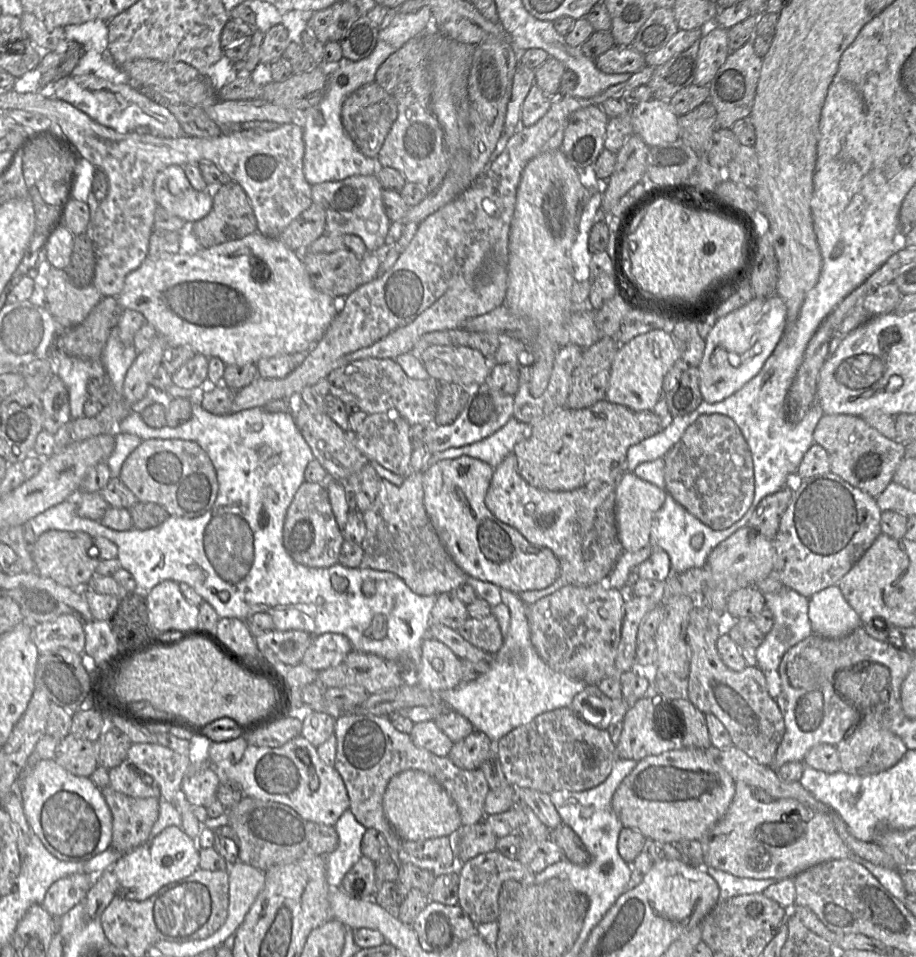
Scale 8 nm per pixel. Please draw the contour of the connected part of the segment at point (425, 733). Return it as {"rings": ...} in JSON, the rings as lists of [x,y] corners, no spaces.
{"rings":[[[434,720],[415,723],[409,735],[417,747],[424,748],[440,757],[448,757],[454,744],[451,739],[438,728]]]}

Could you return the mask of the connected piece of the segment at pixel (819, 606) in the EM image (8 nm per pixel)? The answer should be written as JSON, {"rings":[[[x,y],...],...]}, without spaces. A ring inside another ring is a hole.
{"rings":[[[838,584],[809,598],[808,617],[813,633],[826,638],[846,636],[862,625],[858,614],[846,601]]]}

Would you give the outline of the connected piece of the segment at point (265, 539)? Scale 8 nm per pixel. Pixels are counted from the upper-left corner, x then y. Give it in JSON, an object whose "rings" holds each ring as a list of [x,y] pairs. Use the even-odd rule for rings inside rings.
{"rings":[[[174,383],[165,391],[160,391],[157,388],[150,385],[148,387],[146,395],[140,401],[130,406],[131,413],[120,423],[119,432],[115,436],[114,450],[112,454],[107,458],[106,463],[110,469],[110,477],[119,478],[124,461],[144,440],[181,439],[195,442],[208,454],[217,473],[219,491],[216,501],[210,510],[208,510],[205,514],[197,518],[182,518],[177,516],[169,516],[161,525],[147,530],[137,530],[132,528],[128,531],[116,531],[108,527],[105,527],[99,521],[94,521],[88,518],[80,517],[76,512],[75,500],[68,499],[47,509],[46,511],[38,514],[37,516],[28,521],[36,538],[38,538],[42,533],[48,530],[83,531],[91,535],[93,538],[107,538],[117,545],[117,558],[120,561],[122,568],[129,571],[133,575],[136,581],[137,589],[139,591],[150,591],[156,585],[166,580],[172,580],[177,583],[184,582],[190,585],[203,598],[204,601],[208,602],[214,608],[220,619],[238,618],[246,621],[255,613],[265,612],[272,617],[274,629],[279,631],[302,630],[309,633],[312,636],[319,636],[324,633],[339,633],[346,636],[349,639],[352,645],[352,650],[364,653],[371,653],[387,660],[396,661],[401,665],[401,667],[405,671],[406,679],[413,677],[415,673],[419,670],[421,664],[422,641],[429,634],[429,627],[431,624],[431,611],[435,602],[437,601],[438,595],[417,595],[406,585],[406,583],[399,576],[388,571],[378,571],[373,570],[371,568],[348,568],[341,565],[339,562],[327,568],[312,568],[295,562],[287,553],[283,545],[283,528],[288,507],[290,506],[294,498],[294,495],[296,494],[300,485],[305,481],[305,469],[309,462],[314,459],[314,455],[312,453],[311,448],[305,441],[303,435],[301,434],[299,428],[297,427],[293,413],[272,413],[266,411],[263,407],[254,407],[250,409],[241,410],[237,413],[214,415],[204,410],[199,403],[200,397],[203,395],[203,392],[204,389],[201,387],[185,389],[175,385]],[[174,398],[187,398],[193,402],[192,415],[187,422],[174,428],[168,426],[164,426],[161,428],[151,428],[143,421],[141,417],[141,412],[145,408],[156,402],[161,402],[164,405],[166,405],[170,402],[170,400]],[[366,580],[373,580],[376,582],[376,593],[372,597],[366,597],[362,593],[362,584]]]}

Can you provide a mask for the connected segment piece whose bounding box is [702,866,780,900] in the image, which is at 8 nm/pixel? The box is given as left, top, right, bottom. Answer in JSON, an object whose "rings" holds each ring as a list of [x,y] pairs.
{"rings":[[[707,866],[702,867],[702,869],[717,882],[720,900],[738,895],[762,893],[768,886],[780,881],[774,878],[754,879],[737,877],[731,873]]]}

